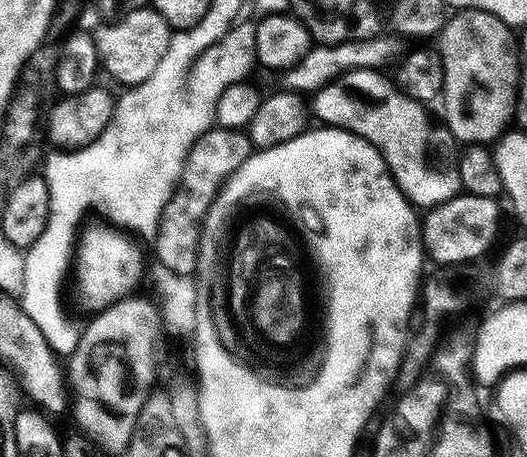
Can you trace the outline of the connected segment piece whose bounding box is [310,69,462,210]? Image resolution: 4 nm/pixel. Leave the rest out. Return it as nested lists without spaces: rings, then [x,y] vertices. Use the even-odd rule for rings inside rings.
[[[354,69],[342,71],[340,77],[333,84],[325,83],[320,91],[315,93],[310,100],[310,108],[321,125],[334,128],[344,128],[355,136],[361,136],[371,148],[376,148],[378,154],[388,167],[388,173],[394,182],[413,205],[427,210],[436,204],[444,203],[448,199],[459,196],[462,192],[462,174],[460,173],[461,149],[458,142],[452,137],[448,125],[436,120],[427,112],[425,105],[417,100],[415,95],[395,88],[387,80],[385,73],[377,69]]]

